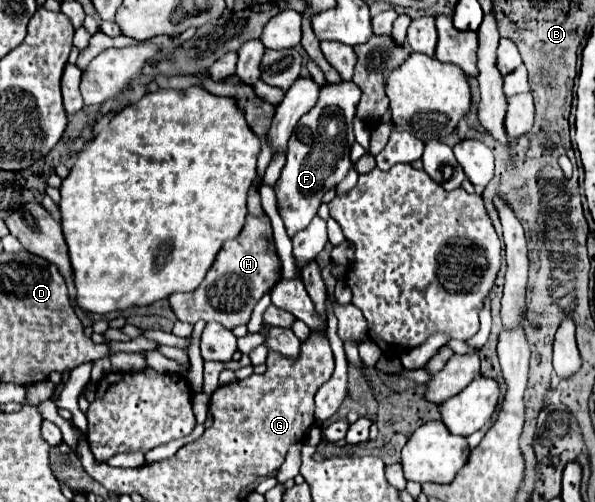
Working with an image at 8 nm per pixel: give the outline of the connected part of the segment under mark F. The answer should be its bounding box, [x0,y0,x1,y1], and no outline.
[273,81,361,237]

